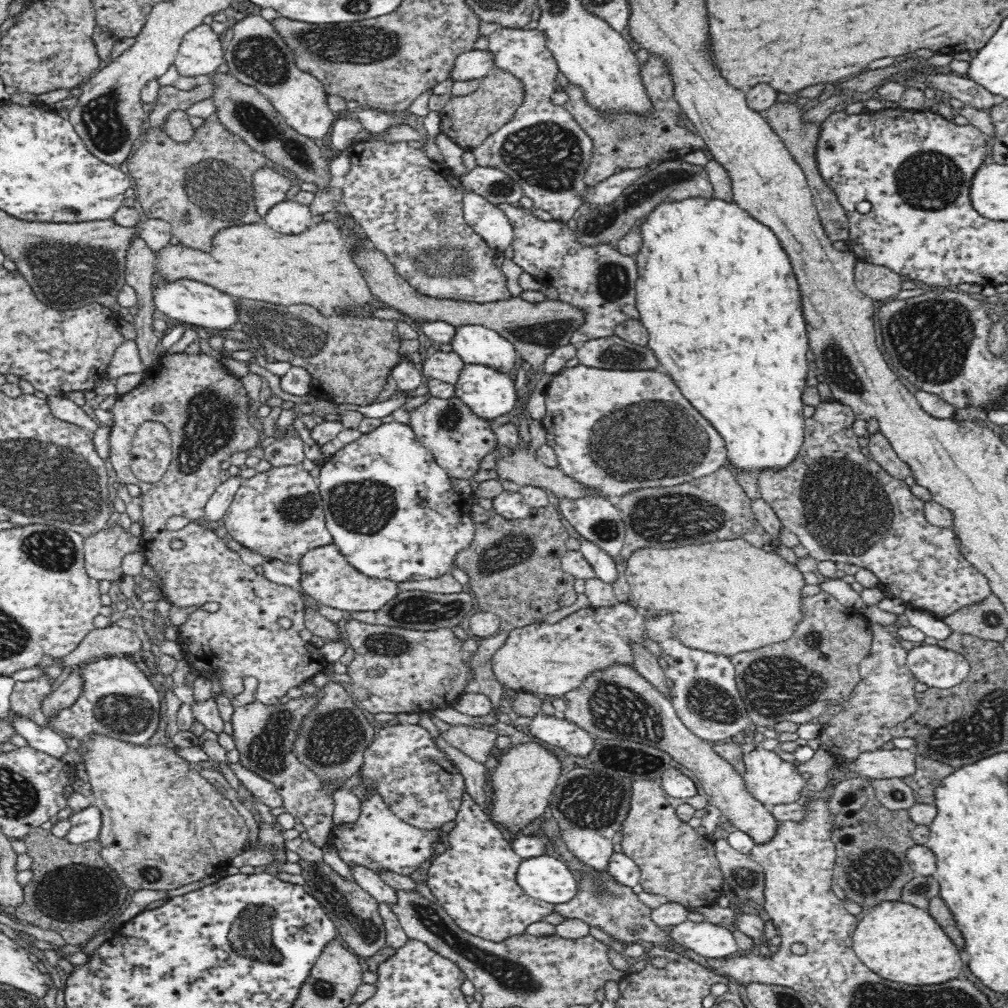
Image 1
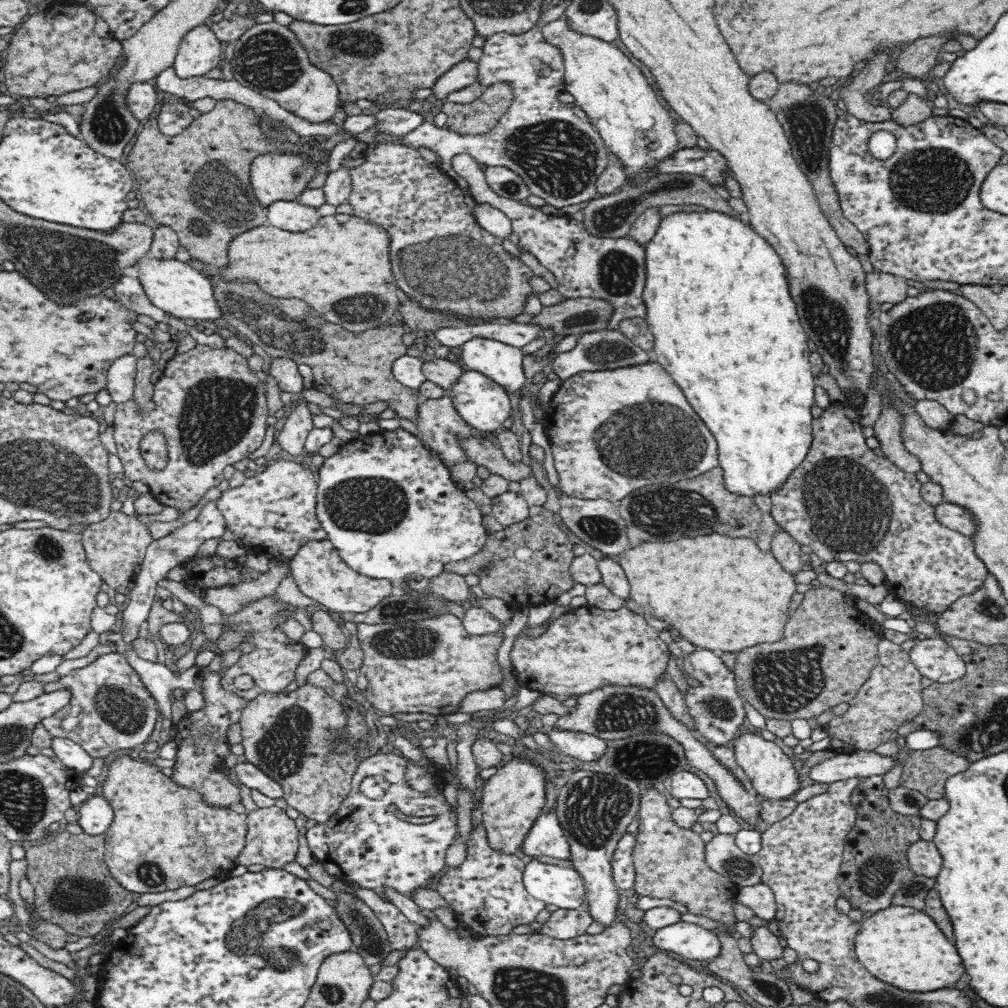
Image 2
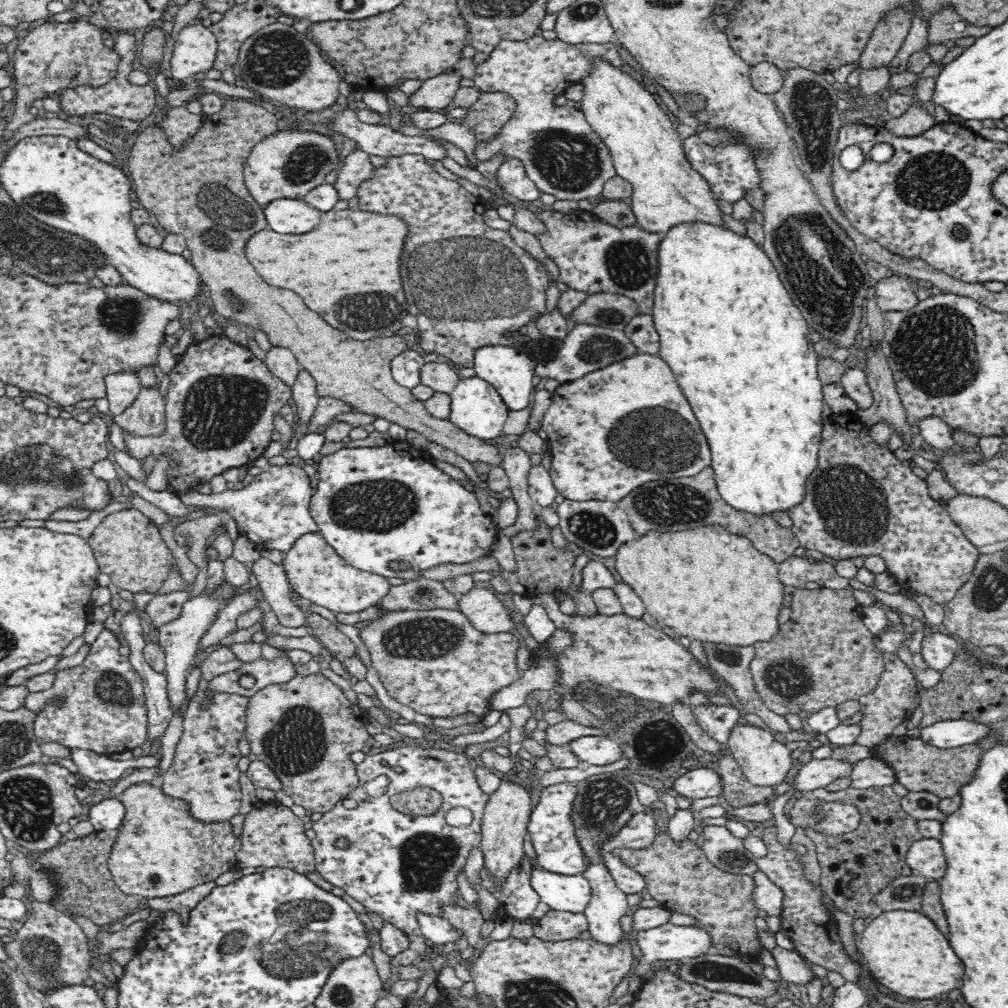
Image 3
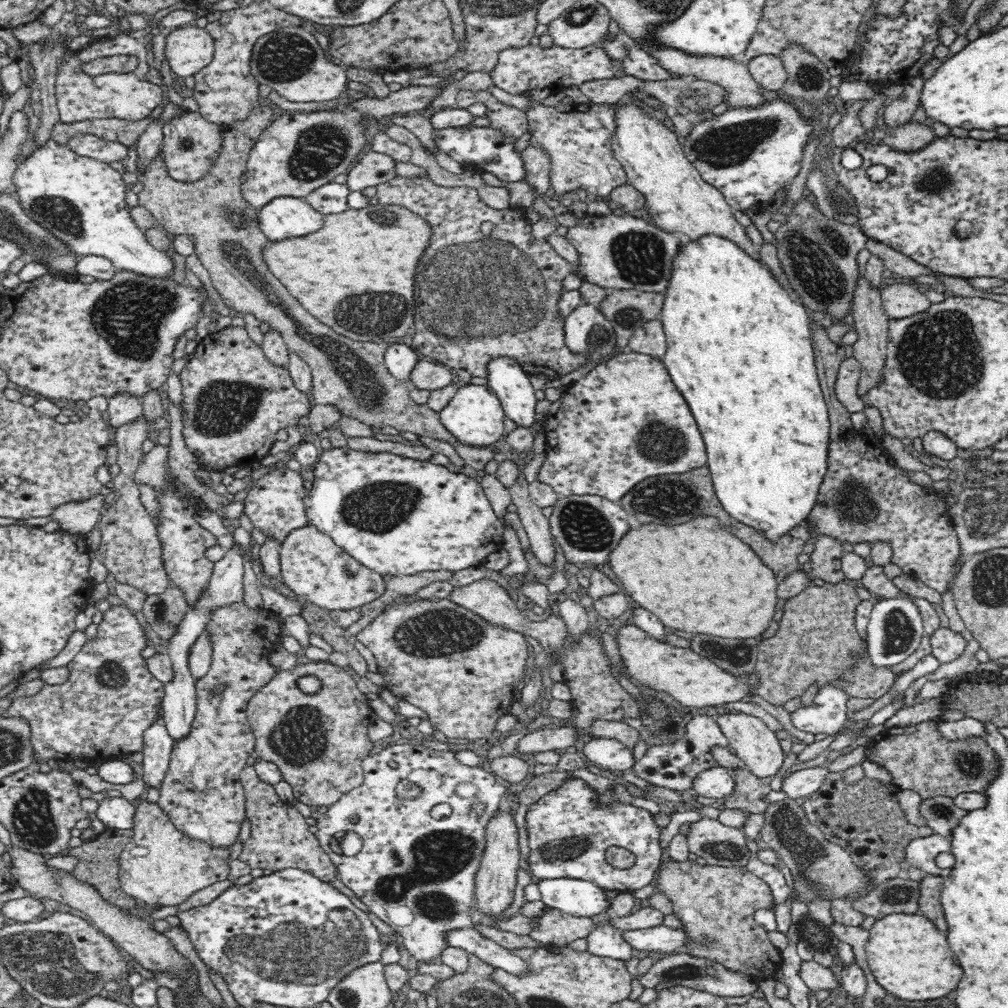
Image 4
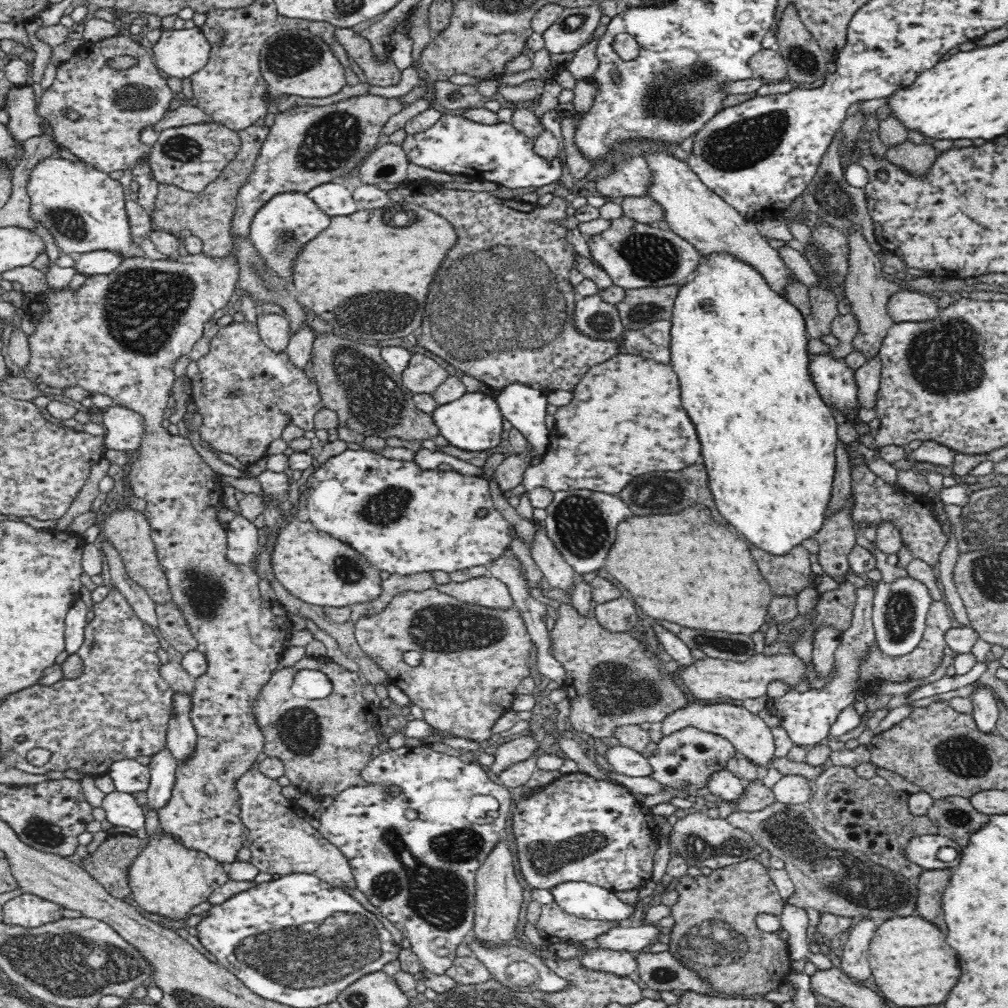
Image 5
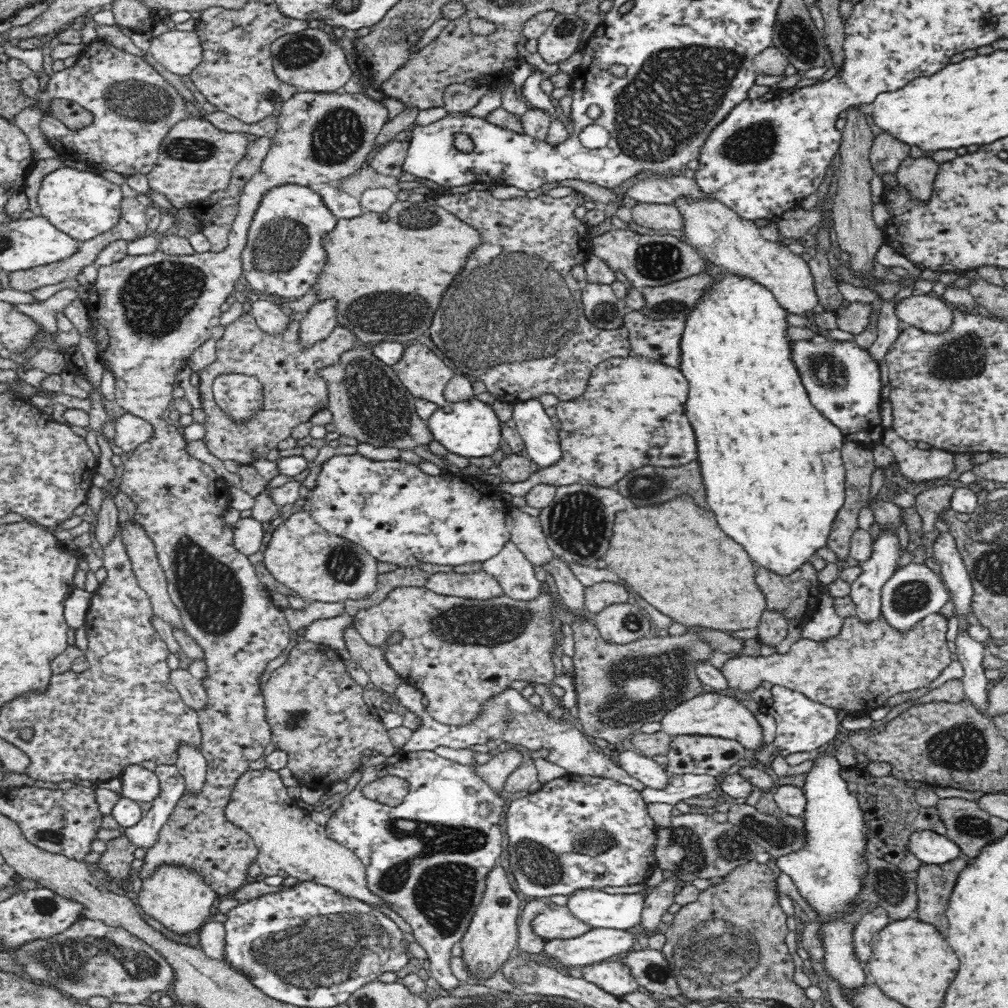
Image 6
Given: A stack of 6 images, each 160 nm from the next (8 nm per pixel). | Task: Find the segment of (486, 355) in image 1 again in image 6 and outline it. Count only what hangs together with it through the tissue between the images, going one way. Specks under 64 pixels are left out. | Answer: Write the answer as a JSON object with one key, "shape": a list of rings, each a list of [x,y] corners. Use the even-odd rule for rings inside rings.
{"shape":[[[537,398],[514,402],[512,420],[523,438],[529,458],[539,467],[552,466],[562,458],[558,429]]]}

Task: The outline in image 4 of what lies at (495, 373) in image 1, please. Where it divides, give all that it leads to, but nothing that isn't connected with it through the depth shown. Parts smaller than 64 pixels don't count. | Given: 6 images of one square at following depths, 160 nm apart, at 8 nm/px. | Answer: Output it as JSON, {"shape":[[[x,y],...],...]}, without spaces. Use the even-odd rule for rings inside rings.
{"shape":[[[458,383],[457,386],[458,390],[456,390],[451,402],[439,413],[442,425],[463,444],[488,446],[498,442],[502,438],[506,418],[500,399],[487,385],[473,383],[460,385]]]}

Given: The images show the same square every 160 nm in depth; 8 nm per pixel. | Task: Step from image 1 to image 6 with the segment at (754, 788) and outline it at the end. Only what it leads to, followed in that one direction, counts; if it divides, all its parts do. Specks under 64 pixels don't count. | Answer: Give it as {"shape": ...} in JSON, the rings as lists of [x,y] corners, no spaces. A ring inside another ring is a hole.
{"shape":[[[704,693],[675,706],[662,717],[660,728],[671,737],[680,734],[700,734],[737,740],[744,749],[753,752],[768,748],[764,742],[763,729],[755,715],[744,707],[740,700],[716,693]]]}

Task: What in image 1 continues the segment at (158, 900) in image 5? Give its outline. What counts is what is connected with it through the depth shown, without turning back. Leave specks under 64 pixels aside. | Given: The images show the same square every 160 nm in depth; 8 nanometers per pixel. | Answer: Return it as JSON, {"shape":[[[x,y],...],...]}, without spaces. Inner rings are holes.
{"shape":[[[90,734],[88,742],[72,741],[74,750],[78,750],[78,754],[82,756],[82,763],[86,767],[88,774],[88,783],[91,785],[91,791],[96,799],[94,807],[99,810],[102,818],[102,825],[97,840],[99,841],[101,851],[100,857],[108,863],[112,870],[123,880],[124,885],[128,889],[138,890],[174,890],[184,885],[192,884],[196,880],[202,880],[205,876],[218,875],[224,869],[228,868],[235,856],[242,854],[247,849],[249,829],[247,828],[244,818],[240,816],[238,810],[232,805],[232,802],[217,790],[214,784],[204,779],[200,772],[194,768],[194,765],[179,755],[177,746],[173,749],[166,744],[158,745],[138,745],[133,742],[124,742],[117,738],[110,738],[103,734]]]}

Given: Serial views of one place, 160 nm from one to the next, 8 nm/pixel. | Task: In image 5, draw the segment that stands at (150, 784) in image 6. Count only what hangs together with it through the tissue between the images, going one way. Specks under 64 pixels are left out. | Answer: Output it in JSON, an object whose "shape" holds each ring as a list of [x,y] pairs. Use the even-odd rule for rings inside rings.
{"shape":[[[134,759],[114,762],[108,774],[114,781],[116,790],[124,793],[142,792],[150,785],[150,772],[147,766],[138,764]]]}

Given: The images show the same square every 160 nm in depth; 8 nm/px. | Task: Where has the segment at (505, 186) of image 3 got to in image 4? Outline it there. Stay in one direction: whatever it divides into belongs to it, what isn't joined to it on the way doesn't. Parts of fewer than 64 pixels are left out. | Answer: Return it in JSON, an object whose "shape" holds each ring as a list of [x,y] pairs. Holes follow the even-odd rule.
{"shape":[[[526,147],[520,152],[524,178],[520,180],[531,185],[535,193],[534,201],[541,197],[550,188],[548,172],[550,172],[550,159],[544,149],[540,147]]]}

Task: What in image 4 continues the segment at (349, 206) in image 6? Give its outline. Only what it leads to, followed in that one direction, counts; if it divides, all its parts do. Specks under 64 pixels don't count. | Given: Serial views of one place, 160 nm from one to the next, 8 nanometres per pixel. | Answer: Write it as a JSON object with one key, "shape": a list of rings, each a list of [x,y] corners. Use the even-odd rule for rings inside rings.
{"shape":[[[329,182],[307,194],[304,199],[314,207],[314,210],[323,215],[330,215],[349,209],[347,203],[349,192],[346,184]]]}

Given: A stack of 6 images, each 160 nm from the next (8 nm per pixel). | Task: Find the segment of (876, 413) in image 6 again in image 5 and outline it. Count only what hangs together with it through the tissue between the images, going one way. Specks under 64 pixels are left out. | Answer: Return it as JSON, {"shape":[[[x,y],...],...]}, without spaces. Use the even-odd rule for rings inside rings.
{"shape":[[[831,354],[809,357],[809,373],[824,403],[833,404],[845,416],[851,410],[858,411],[855,372],[846,367],[844,359],[835,360]]]}

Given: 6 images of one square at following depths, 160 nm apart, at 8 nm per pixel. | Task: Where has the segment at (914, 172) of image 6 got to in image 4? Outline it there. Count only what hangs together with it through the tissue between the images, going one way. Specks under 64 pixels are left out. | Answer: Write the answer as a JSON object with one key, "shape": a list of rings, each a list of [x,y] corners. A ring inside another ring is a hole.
{"shape":[[[914,120],[894,128],[884,127],[884,131],[881,142],[892,146],[894,150],[920,150],[922,146],[930,144],[935,136],[932,127]]]}

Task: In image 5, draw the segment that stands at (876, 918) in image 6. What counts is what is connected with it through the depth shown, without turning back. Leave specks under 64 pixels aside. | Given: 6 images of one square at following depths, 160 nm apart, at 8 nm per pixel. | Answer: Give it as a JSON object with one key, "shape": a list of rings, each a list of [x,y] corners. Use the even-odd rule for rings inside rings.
{"shape":[[[858,919],[852,926],[840,958],[840,970],[860,984],[869,984],[871,968],[867,956],[874,930],[876,926],[871,919]]]}

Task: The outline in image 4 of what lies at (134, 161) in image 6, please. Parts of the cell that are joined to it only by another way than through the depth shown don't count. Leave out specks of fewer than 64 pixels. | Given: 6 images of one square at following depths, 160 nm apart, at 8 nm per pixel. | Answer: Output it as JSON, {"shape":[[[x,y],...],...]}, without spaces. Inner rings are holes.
{"shape":[[[120,35],[113,38],[96,39],[94,44],[110,44],[112,52],[122,54],[136,54],[138,66],[134,71],[125,74],[102,74],[96,78],[90,78],[81,72],[80,62],[86,62],[86,48],[70,57],[60,67],[56,76],[55,97],[59,110],[60,120],[64,124],[72,124],[81,120],[92,118],[119,118],[122,120],[142,120],[150,116],[150,112],[158,106],[162,106],[162,89],[160,86],[146,81],[146,74],[153,72],[150,62],[144,58],[150,53],[148,47],[137,38],[130,35]],[[77,134],[67,142],[67,145],[80,156],[94,158],[106,164],[122,160],[128,154],[127,146],[118,142],[104,141],[90,134]]]}

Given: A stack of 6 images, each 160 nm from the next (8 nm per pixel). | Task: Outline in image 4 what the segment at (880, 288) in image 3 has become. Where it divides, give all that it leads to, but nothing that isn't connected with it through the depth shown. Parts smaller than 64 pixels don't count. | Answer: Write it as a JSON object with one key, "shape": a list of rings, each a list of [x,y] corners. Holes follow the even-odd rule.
{"shape":[[[892,284],[879,290],[883,310],[889,319],[900,319],[926,311],[931,303],[916,286]]]}

